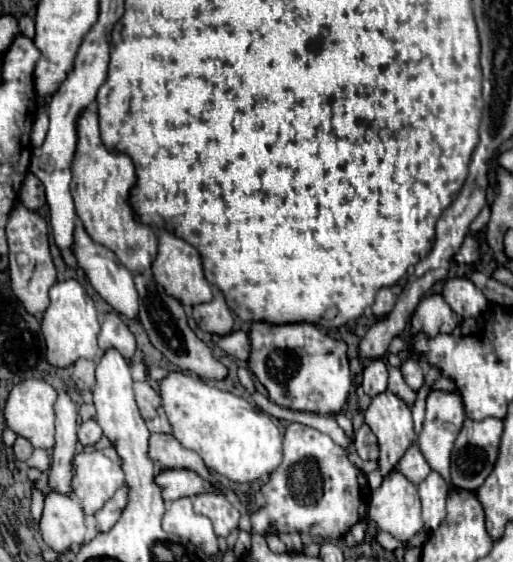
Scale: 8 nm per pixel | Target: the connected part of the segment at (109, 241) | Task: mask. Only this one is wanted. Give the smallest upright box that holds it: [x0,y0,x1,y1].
[72,111,158,275]

